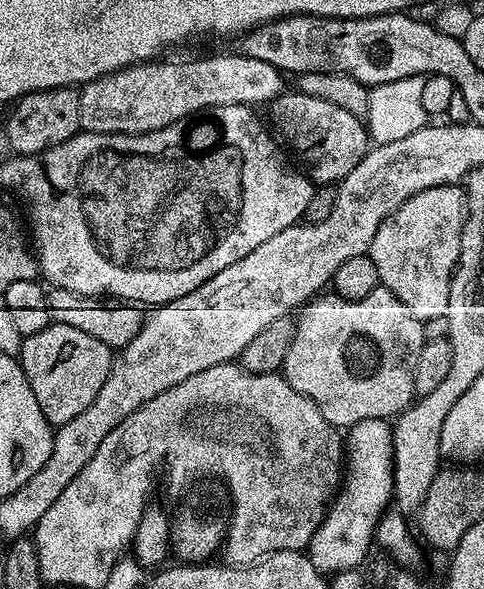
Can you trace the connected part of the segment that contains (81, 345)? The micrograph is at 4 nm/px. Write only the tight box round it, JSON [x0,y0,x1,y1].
[17,322,113,426]

